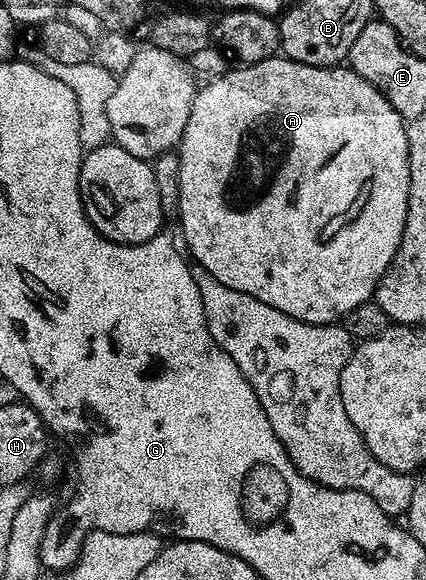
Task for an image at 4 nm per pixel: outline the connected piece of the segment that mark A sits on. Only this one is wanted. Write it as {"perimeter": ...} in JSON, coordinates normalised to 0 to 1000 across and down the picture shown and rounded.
{"perimeter":[[[641,95],[624,100],[622,105],[601,105],[592,112],[566,110],[563,119],[554,116],[538,117],[512,136],[472,145],[460,155],[460,169],[446,184],[446,202],[437,205],[437,219],[427,226],[427,240],[418,252],[423,267],[423,293],[418,295],[418,322],[423,324],[423,364],[418,372],[418,386],[432,400],[432,416],[441,421],[439,434],[451,434],[448,448],[458,455],[469,457],[484,467],[493,467],[493,474],[502,481],[512,481],[512,488],[531,488],[531,495],[549,495],[549,502],[568,502],[568,509],[596,509],[596,516],[615,516],[615,522],[624,522],[634,529],[643,529],[653,536],[662,536],[671,543],[681,543],[690,550],[700,550],[709,557],[728,557],[730,560],[777,560],[796,555],[822,536],[831,536],[831,529],[840,529],[850,522],[876,517],[887,488],[897,481],[897,474],[906,467],[906,460],[915,460],[915,453],[925,447],[925,440],[939,424],[944,412],[944,398],[953,384],[953,364],[958,362],[958,338],[962,336],[962,281],[958,279],[958,224],[953,221],[951,203],[941,202],[934,191],[925,191],[925,184],[878,152],[859,136],[850,136],[850,129],[840,129],[824,116],[737,116],[718,109],[700,109],[685,105],[664,95]]]}

